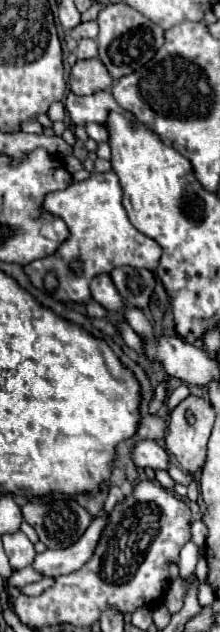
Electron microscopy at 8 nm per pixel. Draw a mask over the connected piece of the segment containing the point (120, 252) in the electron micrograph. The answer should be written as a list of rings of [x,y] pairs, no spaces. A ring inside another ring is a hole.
[[[114,171],[108,173],[96,173],[86,181],[72,183],[64,191],[54,191],[44,199],[44,209],[62,217],[70,229],[68,241],[58,249],[58,253],[38,259],[30,265],[26,265],[26,273],[32,279],[34,287],[42,287],[42,279],[46,271],[54,271],[60,285],[56,293],[52,293],[60,301],[76,301],[76,303],[86,303],[90,299],[88,295],[88,285],[92,277],[100,273],[110,273],[116,267],[140,267],[140,269],[150,269],[154,271],[158,267],[162,247],[140,233],[128,219],[126,209],[122,205],[122,187],[118,183],[118,177]],[[78,261],[82,267],[82,275],[74,275],[72,263]],[[70,271],[70,273],[68,273]]]

